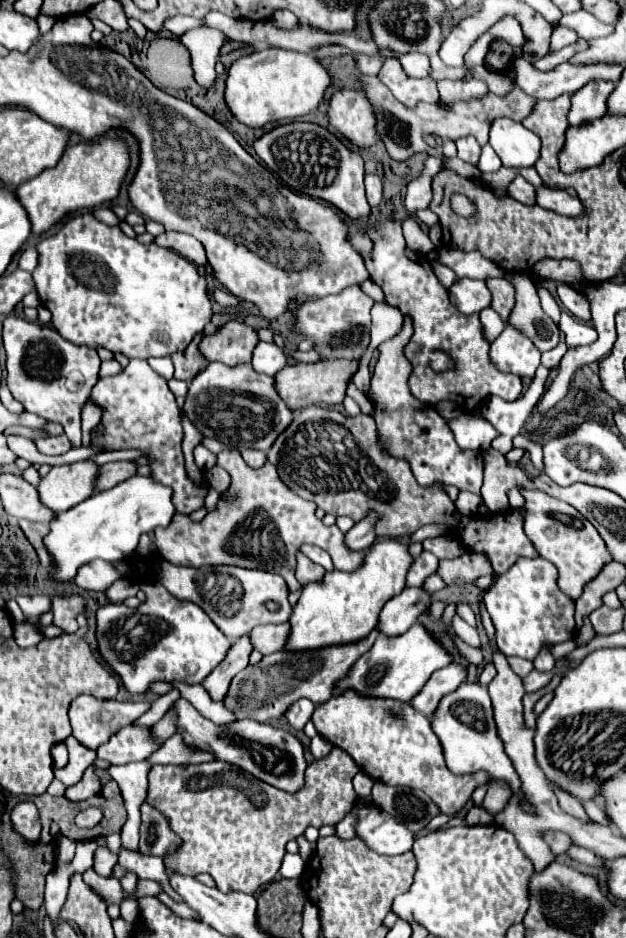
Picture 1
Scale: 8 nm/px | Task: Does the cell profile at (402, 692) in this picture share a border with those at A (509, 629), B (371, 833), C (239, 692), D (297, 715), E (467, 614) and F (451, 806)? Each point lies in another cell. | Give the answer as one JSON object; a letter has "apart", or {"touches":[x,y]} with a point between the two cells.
{"A":"apart","B":"apart","C":{"touches":[356,661]},"D":"apart","E":"apart","F":{"touches":[373,696]}}

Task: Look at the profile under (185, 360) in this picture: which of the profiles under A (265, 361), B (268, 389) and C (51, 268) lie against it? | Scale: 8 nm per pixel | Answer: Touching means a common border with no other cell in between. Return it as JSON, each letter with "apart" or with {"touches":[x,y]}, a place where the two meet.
{"A":"apart","B":{"touches":[198,373]},"C":{"touches":[187,344]}}

